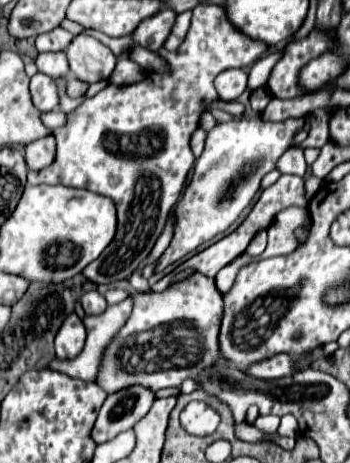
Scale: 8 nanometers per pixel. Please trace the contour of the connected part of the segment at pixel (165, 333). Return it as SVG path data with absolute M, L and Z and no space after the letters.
M190 274L164 292L134 294L134 310L126 326L120 330L106 362L102 362L102 382L108 394L132 384L150 386L152 390L180 386L186 378L198 376L210 366L226 364L220 352L220 324L224 314L224 298L214 278Z

